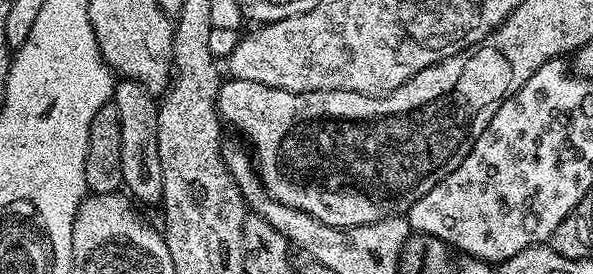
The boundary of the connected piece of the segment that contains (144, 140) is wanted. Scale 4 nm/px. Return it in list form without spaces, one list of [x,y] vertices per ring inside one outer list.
[[[123,79],[116,84],[113,100],[121,111],[121,171],[126,192],[140,206],[162,206],[161,151],[157,151],[159,106],[156,98],[143,85]]]

